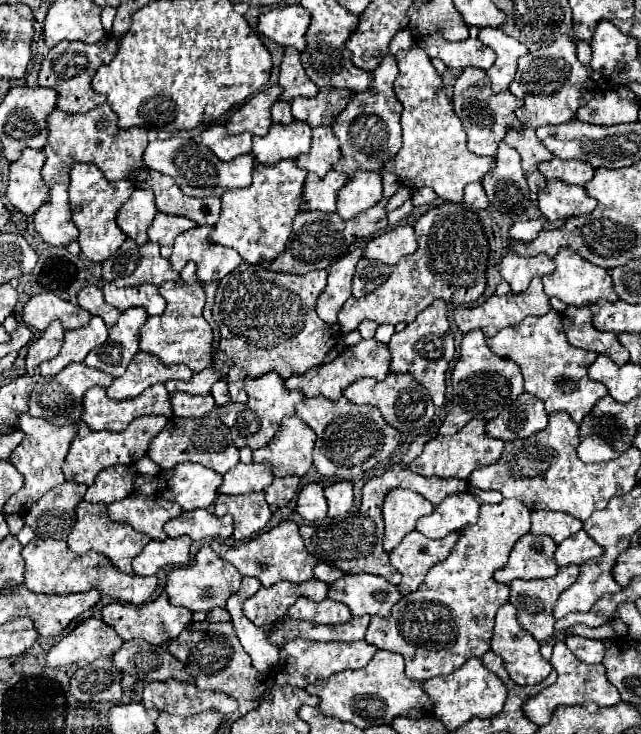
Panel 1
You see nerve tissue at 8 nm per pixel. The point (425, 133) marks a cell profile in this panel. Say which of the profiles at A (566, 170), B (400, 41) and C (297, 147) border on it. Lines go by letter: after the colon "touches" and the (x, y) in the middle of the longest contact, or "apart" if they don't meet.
A: apart
B: touches (404, 49)
C: apart

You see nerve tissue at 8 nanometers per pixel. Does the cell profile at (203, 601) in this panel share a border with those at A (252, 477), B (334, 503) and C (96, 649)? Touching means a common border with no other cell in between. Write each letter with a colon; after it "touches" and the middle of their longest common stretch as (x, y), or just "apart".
A: apart
B: apart
C: apart

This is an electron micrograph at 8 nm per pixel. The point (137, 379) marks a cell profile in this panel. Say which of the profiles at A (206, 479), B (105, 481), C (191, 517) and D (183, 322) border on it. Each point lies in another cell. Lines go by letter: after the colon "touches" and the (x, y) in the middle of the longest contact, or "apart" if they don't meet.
A: apart
B: apart
C: apart
D: touches (163, 362)

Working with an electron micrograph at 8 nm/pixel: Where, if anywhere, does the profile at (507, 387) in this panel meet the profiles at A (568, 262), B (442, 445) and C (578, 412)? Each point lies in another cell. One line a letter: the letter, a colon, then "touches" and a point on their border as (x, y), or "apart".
A: apart
B: touches (462, 426)
C: touches (507, 358)

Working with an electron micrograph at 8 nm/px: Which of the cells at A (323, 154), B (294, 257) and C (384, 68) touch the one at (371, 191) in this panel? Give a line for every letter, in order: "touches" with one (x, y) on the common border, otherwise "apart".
A: apart
B: touches (368, 208)
C: touches (364, 170)

